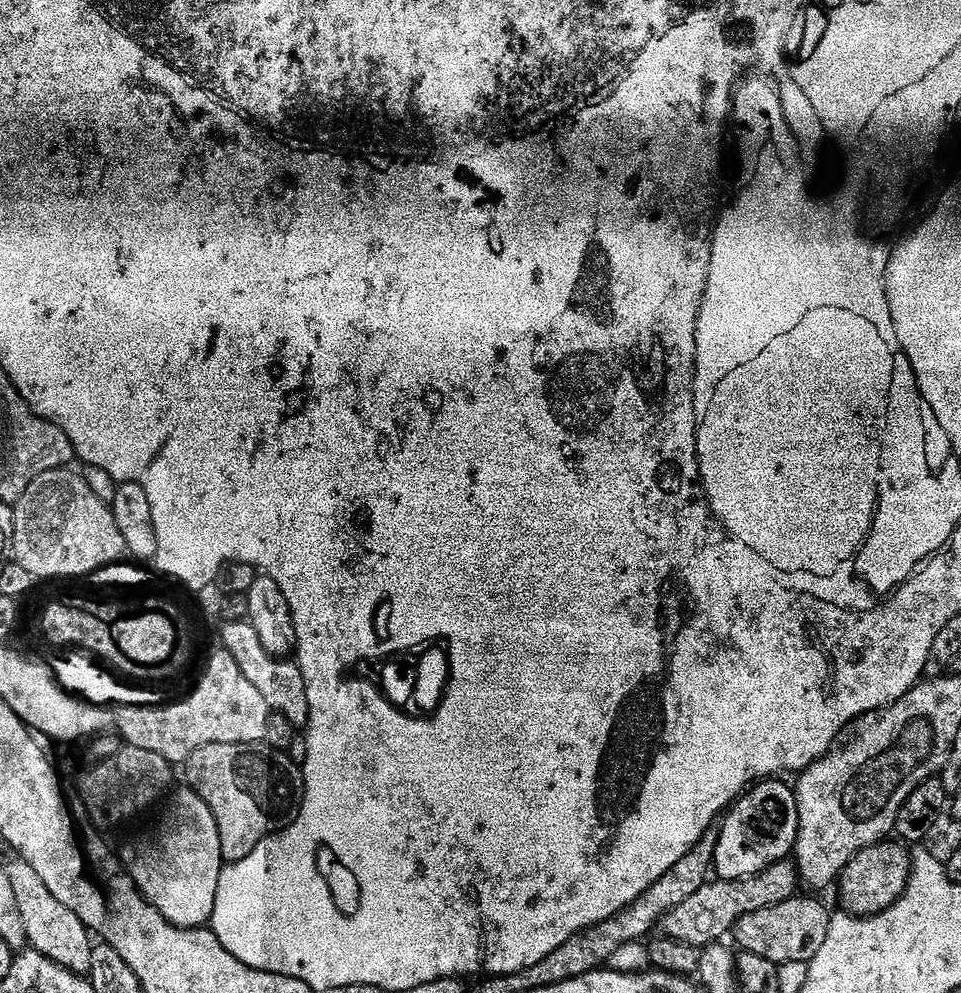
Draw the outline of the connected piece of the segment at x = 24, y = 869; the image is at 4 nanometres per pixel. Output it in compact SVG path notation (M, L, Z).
M16 858L13 861L13 864L7 865L8 877L10 886L14 889L14 898L18 898L18 914L22 914L22 926L26 926L26 938L31 951L41 952L66 970L88 974L91 970L90 958L94 947L90 930L81 922L78 914L70 910L70 906L62 906L62 902L58 902L58 898L50 894L46 882L38 878L38 874L27 860Z

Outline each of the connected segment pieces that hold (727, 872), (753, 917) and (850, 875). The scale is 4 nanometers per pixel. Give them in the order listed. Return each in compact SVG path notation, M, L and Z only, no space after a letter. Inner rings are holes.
M769 778L749 787L723 817L714 854L714 872L719 879L745 880L793 855L800 829L798 802L795 791L782 781Z
M797 894L778 906L746 914L746 918L737 922L734 937L736 936L744 952L766 958L776 965L792 962L809 963L816 957L818 950L822 950L822 942L826 942L831 921L830 912L827 912L818 901Z
M881 842L864 848L844 868L838 881L843 911L849 916L876 916L903 896L912 877L912 856L900 842Z

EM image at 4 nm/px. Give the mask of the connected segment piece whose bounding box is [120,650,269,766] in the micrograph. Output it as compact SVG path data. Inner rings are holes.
M217 650L212 657L208 660L208 665L205 668L202 668L202 675L205 677L204 687L200 689L200 692L197 692L196 696L192 697L192 700L188 704L179 705L171 711L161 713L156 717L153 714L151 707L144 708L134 708L131 709L130 716L132 720L128 720L124 725L121 726L121 732L126 735L123 736L127 743L130 743L140 750L150 750L154 754L158 754L162 758L166 758L168 763L173 766L183 765L190 758L190 754L194 754L194 750L202 750L202 746L210 746L211 744L258 744L261 743L266 734L266 722L268 721L268 707L266 706L266 698L262 698L262 694L258 694L258 690L254 690L254 686L250 686L250 682L246 682L246 674L242 674L242 670L238 670L238 662L234 662L234 658L228 652L223 650Z

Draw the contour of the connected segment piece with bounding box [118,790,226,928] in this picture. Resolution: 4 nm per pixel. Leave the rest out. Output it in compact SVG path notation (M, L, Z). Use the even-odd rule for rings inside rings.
M191 790L180 792L176 801L168 808L168 821L164 829L149 844L140 844L135 848L128 844L121 852L119 859L125 869L130 870L132 881L140 890L140 895L153 904L174 926L179 928L202 928L211 921L214 914L214 898L218 894L218 878L226 863L222 854L222 838L218 838L218 822L214 822L214 814L210 814L210 806L202 802L202 798Z

